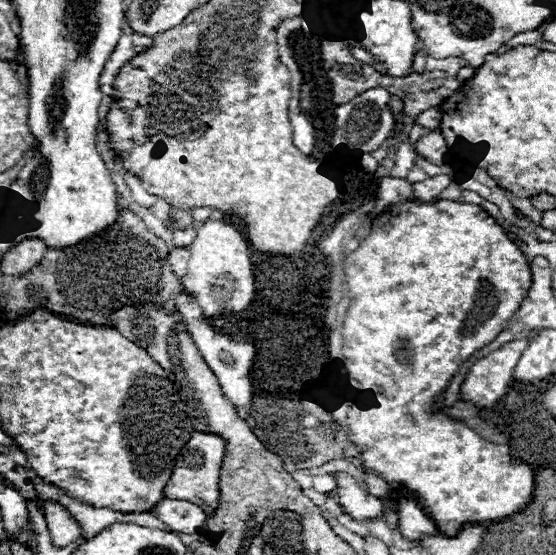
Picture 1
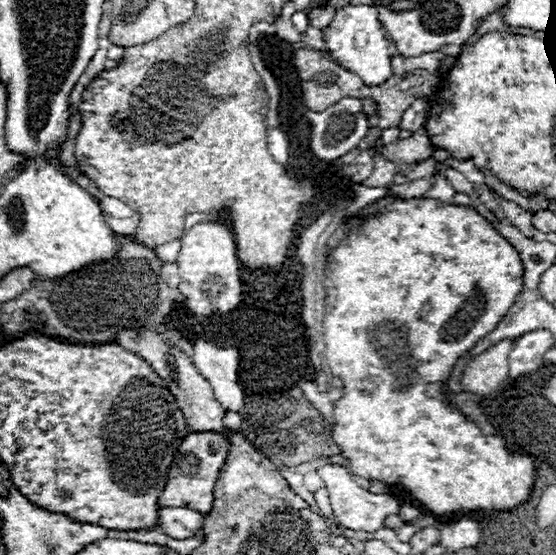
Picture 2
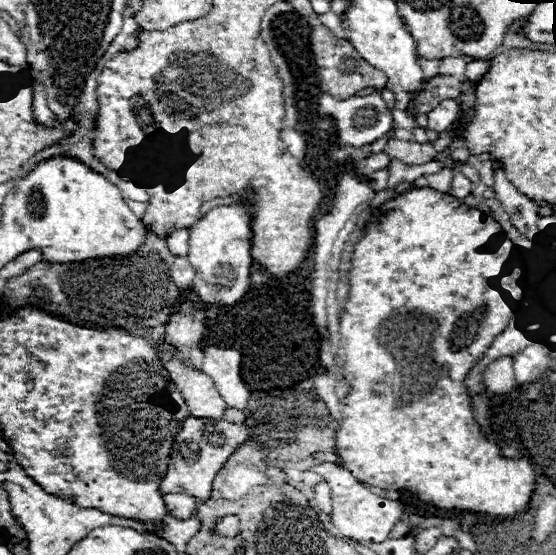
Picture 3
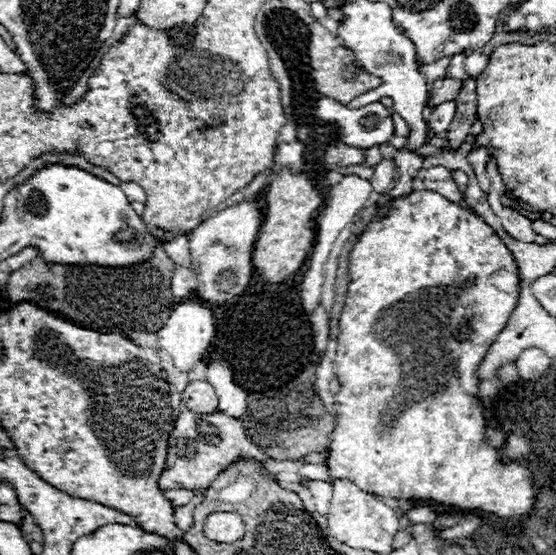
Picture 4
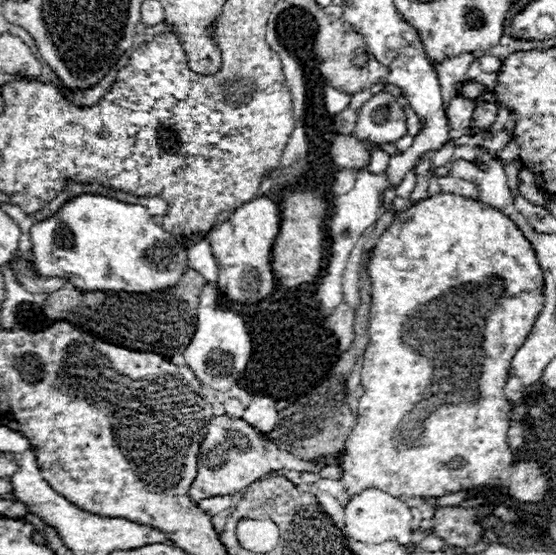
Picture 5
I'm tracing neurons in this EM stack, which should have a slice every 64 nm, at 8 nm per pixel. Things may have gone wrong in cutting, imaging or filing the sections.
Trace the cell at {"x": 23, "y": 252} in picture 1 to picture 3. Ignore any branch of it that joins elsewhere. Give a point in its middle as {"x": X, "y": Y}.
{"x": 28, "y": 260}

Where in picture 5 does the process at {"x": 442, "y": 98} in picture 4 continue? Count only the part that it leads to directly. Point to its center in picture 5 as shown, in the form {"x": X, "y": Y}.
{"x": 471, "y": 90}

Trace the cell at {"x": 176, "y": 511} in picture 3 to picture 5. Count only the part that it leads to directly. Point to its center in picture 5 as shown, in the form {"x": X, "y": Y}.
{"x": 212, "y": 507}

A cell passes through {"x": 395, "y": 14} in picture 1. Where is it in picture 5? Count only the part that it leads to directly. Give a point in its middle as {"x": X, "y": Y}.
{"x": 371, "y": 10}

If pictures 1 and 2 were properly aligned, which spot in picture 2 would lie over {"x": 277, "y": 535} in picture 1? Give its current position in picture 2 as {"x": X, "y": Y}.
{"x": 276, "y": 538}

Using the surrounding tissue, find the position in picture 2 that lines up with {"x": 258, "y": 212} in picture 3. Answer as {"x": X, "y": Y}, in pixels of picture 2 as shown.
{"x": 242, "y": 219}

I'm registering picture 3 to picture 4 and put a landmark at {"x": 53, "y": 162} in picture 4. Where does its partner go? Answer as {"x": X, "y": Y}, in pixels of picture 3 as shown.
{"x": 54, "y": 165}

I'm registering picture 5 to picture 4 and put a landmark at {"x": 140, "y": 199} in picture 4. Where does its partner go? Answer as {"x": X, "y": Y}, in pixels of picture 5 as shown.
{"x": 160, "y": 210}

